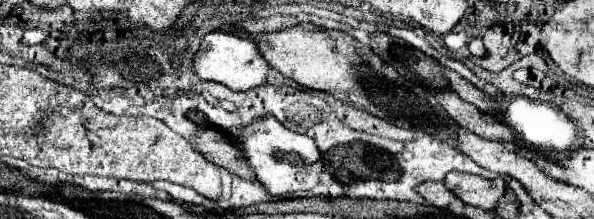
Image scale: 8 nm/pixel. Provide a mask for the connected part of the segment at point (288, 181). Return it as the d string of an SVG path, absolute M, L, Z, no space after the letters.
M265 116L247 126L239 136L239 148L257 172L257 180L273 196L289 196L297 190L313 190L319 184L319 174L325 170L323 154L315 142L303 134L287 130L273 116Z

